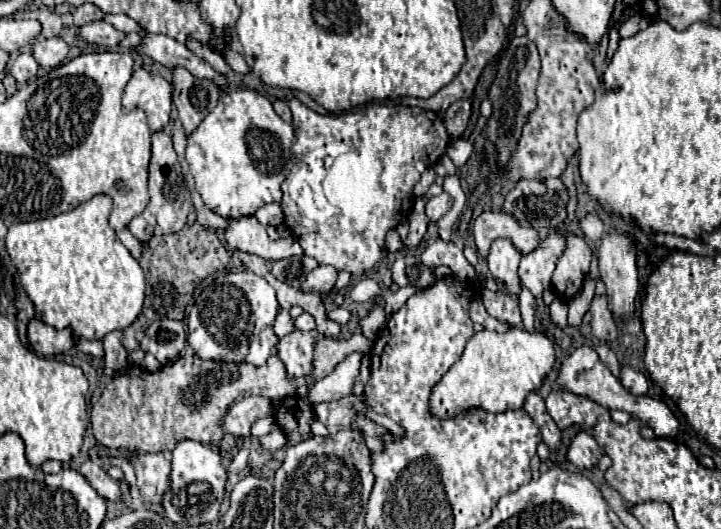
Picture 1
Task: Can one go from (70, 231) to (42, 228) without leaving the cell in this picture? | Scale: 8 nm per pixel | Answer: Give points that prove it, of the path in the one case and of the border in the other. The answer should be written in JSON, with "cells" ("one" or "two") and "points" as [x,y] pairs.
{"cells":"one","points":[[56,235]]}

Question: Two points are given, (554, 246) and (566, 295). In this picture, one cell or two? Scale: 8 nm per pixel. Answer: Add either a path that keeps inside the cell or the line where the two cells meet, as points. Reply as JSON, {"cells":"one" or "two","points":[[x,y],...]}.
{"cells":"two","points":[[552,286],[551,277],[553,276],[554,270],[556,269],[558,258],[561,257],[561,255],[565,252],[566,238],[570,234],[572,234]]}

